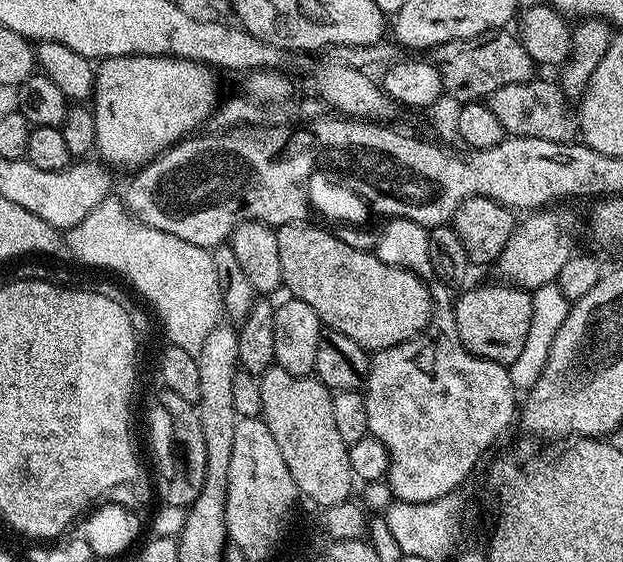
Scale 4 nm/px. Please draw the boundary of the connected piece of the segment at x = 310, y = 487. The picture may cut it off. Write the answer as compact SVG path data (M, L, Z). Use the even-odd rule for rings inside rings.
M276 367L261 374L262 421L267 423L267 431L275 439L279 446L279 452L287 463L287 471L291 471L291 479L295 479L295 487L302 498L314 501L319 507L333 504L341 504L350 500L355 478L351 471L351 459L349 458L349 446L346 445L343 435L335 427L335 407L333 406L333 393L324 383L317 380L316 376L291 375L291 371L285 371Z

